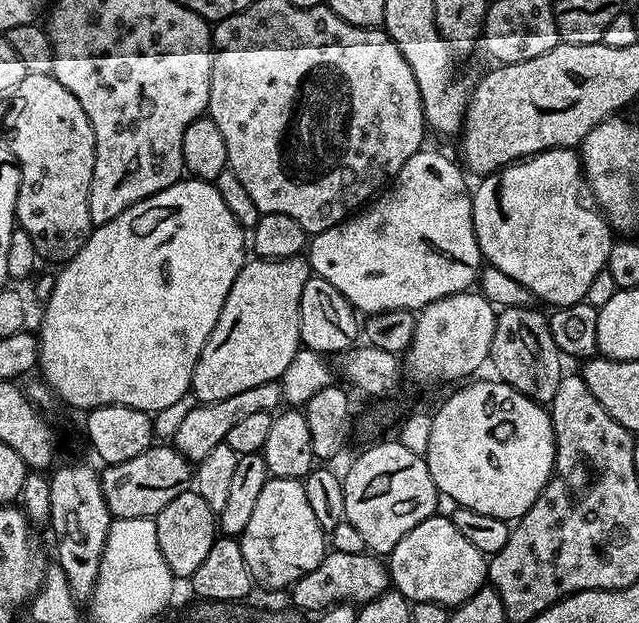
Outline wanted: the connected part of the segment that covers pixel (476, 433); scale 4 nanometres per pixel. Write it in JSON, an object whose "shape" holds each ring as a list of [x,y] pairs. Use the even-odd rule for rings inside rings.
{"shape":[[[498,378],[479,379],[456,387],[459,389],[433,412],[425,459],[436,488],[446,499],[448,496],[452,500],[452,505],[514,522],[531,509],[544,486],[552,479],[557,445],[551,414],[544,405],[513,390],[513,386]]]}

